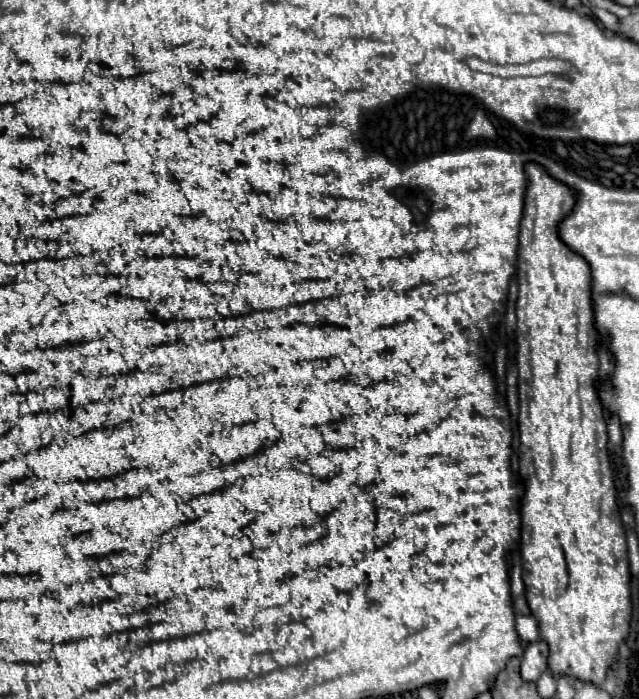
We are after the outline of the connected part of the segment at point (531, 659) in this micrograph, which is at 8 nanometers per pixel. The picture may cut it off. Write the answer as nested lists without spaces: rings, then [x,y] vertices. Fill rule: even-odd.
[[[534,642],[528,644],[528,648],[524,650],[524,658],[520,664],[522,670],[522,678],[526,682],[536,682],[540,678],[542,672],[546,672],[546,658],[548,658],[548,644],[546,642]]]

